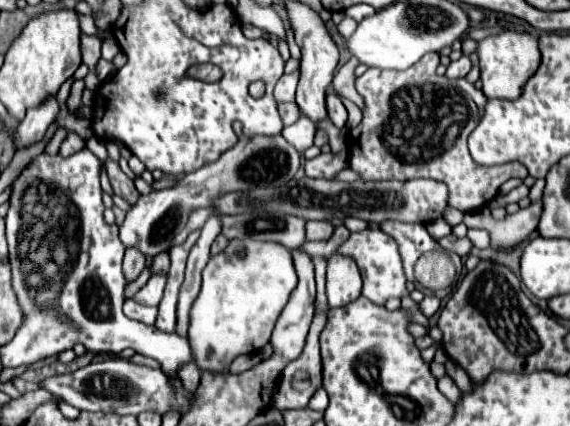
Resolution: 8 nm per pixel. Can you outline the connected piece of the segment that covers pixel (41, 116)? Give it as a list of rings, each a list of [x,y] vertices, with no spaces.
[[[50,95],[42,105],[28,109],[24,121],[18,125],[18,145],[16,147],[20,149],[20,147],[40,141],[48,125],[58,117],[58,113],[60,113],[60,105],[54,95]]]

